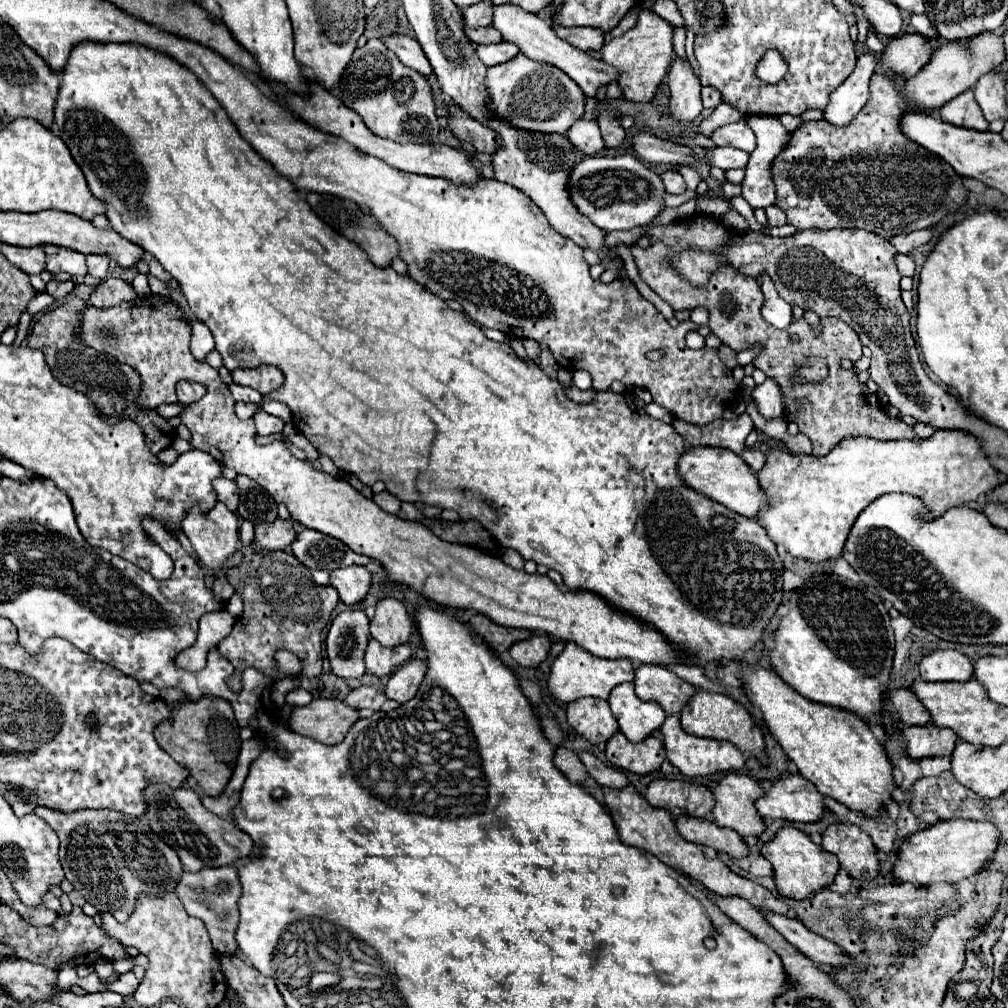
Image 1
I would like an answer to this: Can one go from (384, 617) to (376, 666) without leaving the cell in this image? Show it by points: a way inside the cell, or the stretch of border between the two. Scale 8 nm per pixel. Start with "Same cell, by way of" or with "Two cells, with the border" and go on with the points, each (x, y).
Two cells, with the border (372, 637), (375, 640), (378, 640), (378, 643), (381, 643), (383, 646), (386, 647), (397, 647), (399, 644), (408, 643)

